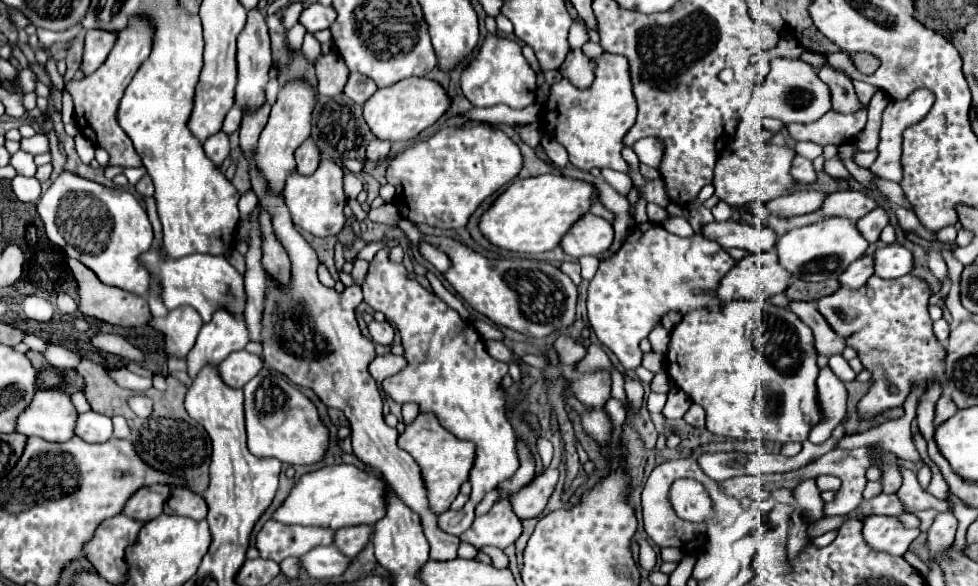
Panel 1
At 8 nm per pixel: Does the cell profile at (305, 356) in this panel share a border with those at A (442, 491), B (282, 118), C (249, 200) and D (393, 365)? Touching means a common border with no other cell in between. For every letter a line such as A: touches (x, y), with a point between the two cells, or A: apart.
A: touches (419, 473)
B: touches (255, 162)
C: touches (255, 194)
D: touches (370, 373)

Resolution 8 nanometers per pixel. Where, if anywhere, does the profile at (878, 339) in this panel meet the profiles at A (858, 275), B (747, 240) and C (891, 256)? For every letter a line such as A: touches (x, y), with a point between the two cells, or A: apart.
A: touches (857, 288)
B: apart
C: touches (890, 278)

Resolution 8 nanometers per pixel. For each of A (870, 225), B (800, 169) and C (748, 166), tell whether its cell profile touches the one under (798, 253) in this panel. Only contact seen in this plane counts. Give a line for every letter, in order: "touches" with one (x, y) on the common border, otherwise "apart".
A: touches (861, 234)
B: apart
C: apart

